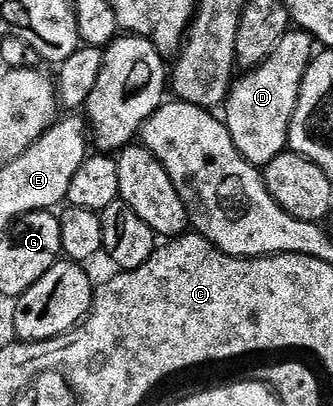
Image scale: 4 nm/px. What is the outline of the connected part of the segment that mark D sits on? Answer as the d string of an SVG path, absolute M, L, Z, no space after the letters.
M290 29L260 67L244 73L230 88L223 118L236 149L249 164L267 165L286 151L299 90L314 55L313 37L301 29Z

